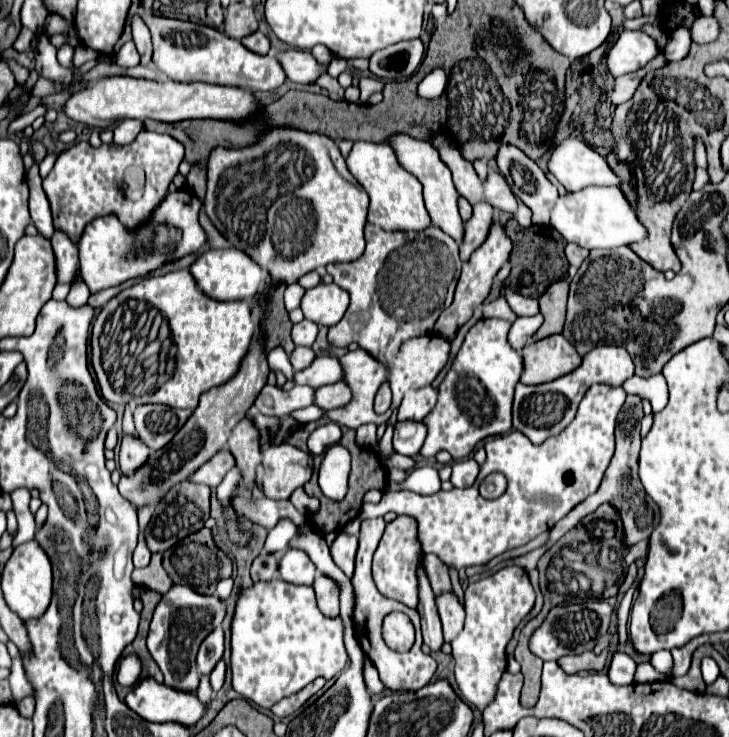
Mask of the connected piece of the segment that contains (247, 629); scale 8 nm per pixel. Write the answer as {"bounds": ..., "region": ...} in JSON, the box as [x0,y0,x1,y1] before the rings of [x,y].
{"bounds":[232,578,346,708],"region":[[[274,578],[270,582],[254,584],[238,598],[234,620],[232,620],[232,686],[238,694],[250,702],[270,708],[288,694],[302,690],[314,678],[324,676],[326,680],[340,674],[346,666],[344,648],[344,624],[342,618],[328,618],[318,610],[312,586],[294,586],[286,580]]]}

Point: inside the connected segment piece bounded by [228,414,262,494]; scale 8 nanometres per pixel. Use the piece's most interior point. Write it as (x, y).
(244, 443)

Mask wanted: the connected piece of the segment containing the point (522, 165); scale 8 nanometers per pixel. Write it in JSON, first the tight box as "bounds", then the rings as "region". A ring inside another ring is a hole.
{"bounds":[496,144,560,224],"region":[[[502,144],[496,162],[512,192],[532,210],[532,222],[548,224],[550,212],[560,194],[556,186],[546,178],[546,174],[538,168],[538,164],[510,144]],[[500,152],[504,154],[500,156]]]}

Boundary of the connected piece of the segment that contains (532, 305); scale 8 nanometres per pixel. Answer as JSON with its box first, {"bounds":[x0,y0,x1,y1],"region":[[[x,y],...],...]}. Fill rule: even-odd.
{"bounds":[506,292,540,316],"region":[[[508,292],[506,298],[508,298],[510,308],[512,308],[518,316],[534,316],[534,314],[540,312],[538,300],[534,300],[534,298],[526,298],[526,296],[516,294],[516,292]]]}

